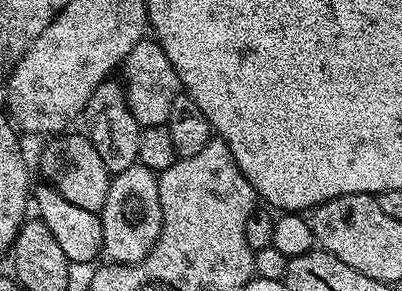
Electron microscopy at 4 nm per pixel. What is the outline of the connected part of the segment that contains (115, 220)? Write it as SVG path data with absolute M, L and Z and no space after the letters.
M135 163L114 175L99 215L102 220L103 254L108 263L132 266L145 260L145 256L149 256L157 244L163 223L156 173Z

